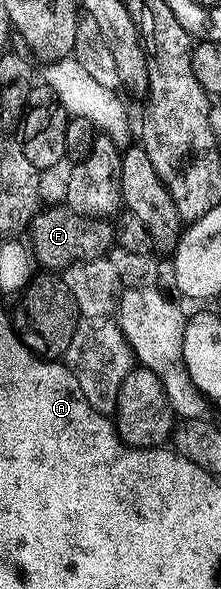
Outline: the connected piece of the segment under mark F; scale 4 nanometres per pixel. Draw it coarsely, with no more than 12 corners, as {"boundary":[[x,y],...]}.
{"boundary":[[66,205],[39,210],[28,228],[37,264],[62,271],[105,256],[111,220]]}

